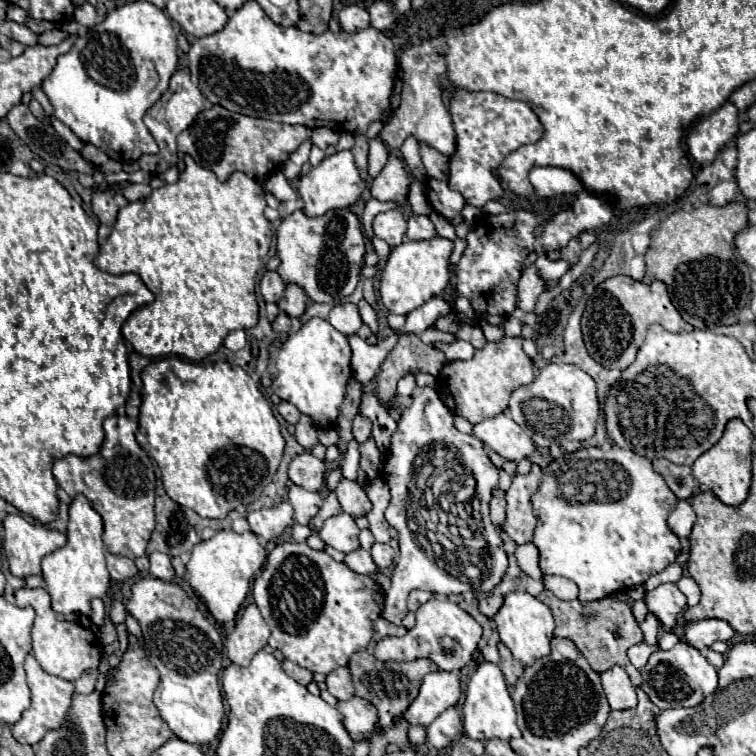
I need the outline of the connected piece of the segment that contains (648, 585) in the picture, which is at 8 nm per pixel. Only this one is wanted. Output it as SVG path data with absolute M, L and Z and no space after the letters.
M665 569L660 573L652 575L646 583L644 583L645 593L655 589L658 585L666 582L677 582L682 575L665 575Z

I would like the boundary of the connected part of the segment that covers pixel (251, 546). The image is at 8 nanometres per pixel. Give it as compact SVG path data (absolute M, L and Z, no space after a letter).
M218 531L216 537L198 543L192 549L190 561L186 563L186 579L192 591L206 603L212 617L220 623L226 623L236 617L242 601L248 595L254 575L264 565L264 559L266 559L266 549L252 531L244 533Z

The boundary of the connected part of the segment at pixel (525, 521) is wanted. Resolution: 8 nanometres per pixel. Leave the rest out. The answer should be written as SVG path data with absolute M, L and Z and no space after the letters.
M532 465L528 475L516 475L510 489L506 491L506 521L504 533L514 539L518 545L532 541L532 533L536 527L536 517L532 513L530 497L536 493L542 481L542 469Z

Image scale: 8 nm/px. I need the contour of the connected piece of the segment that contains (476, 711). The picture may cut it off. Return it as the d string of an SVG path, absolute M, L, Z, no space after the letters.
M482 661L476 669L476 673L468 679L466 687L466 699L462 707L462 721L464 721L464 733L470 739L488 741L488 739L512 739L520 737L520 729L516 725L516 709L508 695L506 679L496 663Z

